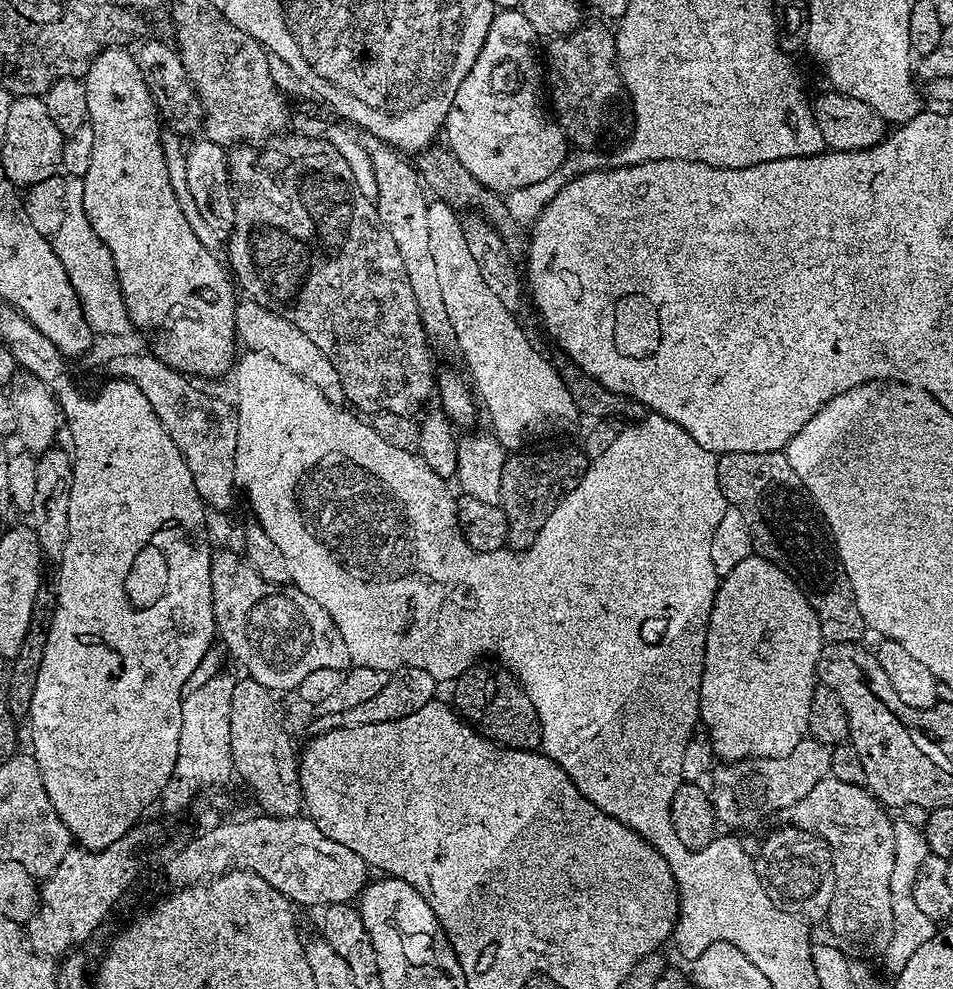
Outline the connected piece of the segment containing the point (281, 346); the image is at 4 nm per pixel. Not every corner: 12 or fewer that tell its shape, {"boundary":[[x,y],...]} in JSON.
{"boundary":[[254,300],[236,306],[247,351],[282,362],[331,404],[345,403],[330,358]]}

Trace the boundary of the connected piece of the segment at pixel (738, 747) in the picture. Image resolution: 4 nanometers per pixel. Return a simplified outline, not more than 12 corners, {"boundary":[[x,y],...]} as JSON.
{"boundary":[[755,554],[720,592],[697,713],[725,763],[807,737],[824,645]]}

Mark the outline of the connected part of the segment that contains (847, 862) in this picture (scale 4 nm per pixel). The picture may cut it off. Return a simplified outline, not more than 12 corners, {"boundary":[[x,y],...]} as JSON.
{"boundary":[[831,774],[789,808],[832,849],[831,939],[883,957],[893,817]]}

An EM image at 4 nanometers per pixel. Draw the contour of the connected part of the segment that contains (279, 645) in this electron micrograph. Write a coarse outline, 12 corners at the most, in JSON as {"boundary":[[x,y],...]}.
{"boundary":[[223,550],[223,647],[274,694],[344,672],[350,645],[318,602],[275,592]]}

